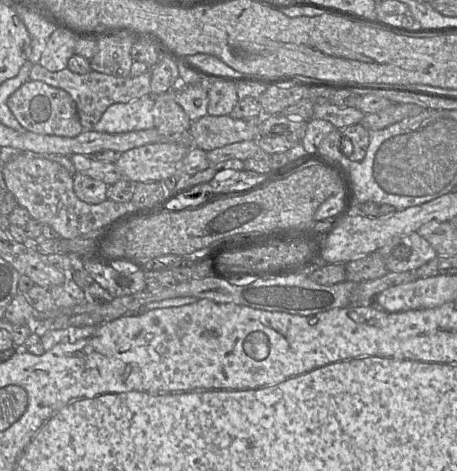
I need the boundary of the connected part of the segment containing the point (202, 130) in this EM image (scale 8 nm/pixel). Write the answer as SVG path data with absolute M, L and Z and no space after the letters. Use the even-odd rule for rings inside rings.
M206 115L191 124L190 135L193 146L206 152L235 142L259 138L257 126L246 120L235 119L230 115Z

